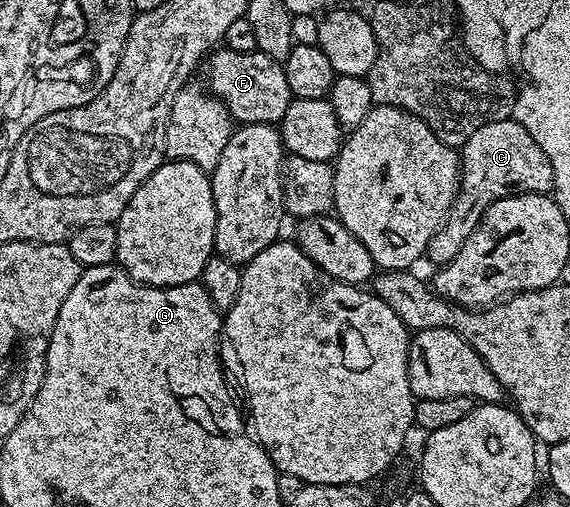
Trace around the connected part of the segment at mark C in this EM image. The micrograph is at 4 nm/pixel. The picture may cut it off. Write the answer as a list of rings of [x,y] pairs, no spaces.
[[[512,117],[504,121],[492,121],[488,125],[480,125],[472,137],[460,149],[460,182],[458,196],[450,207],[441,228],[430,238],[426,246],[428,259],[434,265],[452,261],[456,253],[460,253],[460,245],[477,227],[486,208],[505,195],[519,193],[550,193],[554,189],[554,174],[548,157],[544,157],[544,149],[532,141],[532,133],[524,129]]]

